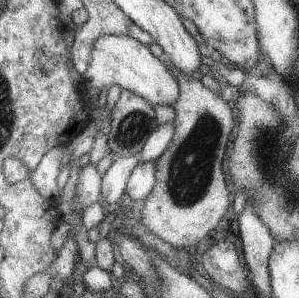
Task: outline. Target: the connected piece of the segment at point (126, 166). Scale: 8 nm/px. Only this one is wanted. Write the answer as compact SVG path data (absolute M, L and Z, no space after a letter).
M135 155L118 157L114 159L110 167L101 175L99 197L112 204L119 202L120 195L125 192L125 184L134 165L138 163Z

